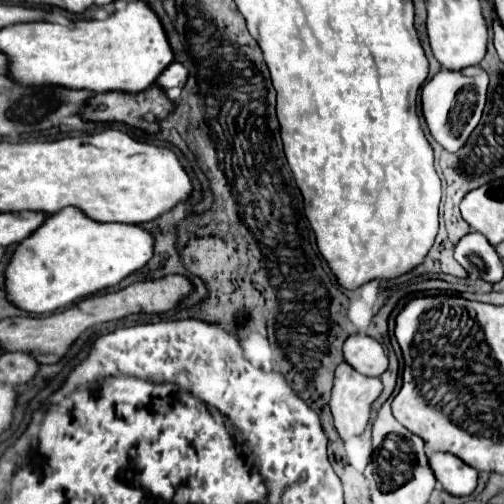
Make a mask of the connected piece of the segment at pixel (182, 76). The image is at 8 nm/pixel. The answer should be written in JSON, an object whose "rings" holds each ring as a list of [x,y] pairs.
{"rings":[[[173,62],[169,66],[169,70],[159,76],[159,86],[163,90],[169,90],[169,88],[183,88],[187,82],[187,68],[181,64],[181,62]]]}

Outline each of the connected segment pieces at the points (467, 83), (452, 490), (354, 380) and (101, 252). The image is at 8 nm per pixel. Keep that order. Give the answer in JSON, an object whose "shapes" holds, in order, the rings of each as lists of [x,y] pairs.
{"shapes":[[[[469,66],[463,70],[443,68],[423,86],[421,102],[427,126],[431,130],[431,136],[445,150],[455,152],[467,142],[467,138],[481,120],[481,112],[487,100],[487,88],[489,88],[489,74],[481,66]]],[[[437,452],[429,456],[431,470],[441,486],[453,496],[469,496],[477,488],[479,472],[465,464],[461,458],[445,452]]],[[[347,362],[339,364],[339,368],[335,370],[335,386],[333,386],[329,406],[331,406],[333,418],[335,418],[335,428],[343,440],[347,440],[351,436],[359,436],[367,428],[373,402],[381,396],[381,392],[383,392],[383,384],[379,378],[363,376],[355,368],[351,368]]],[[[67,206],[51,214],[37,232],[17,246],[5,270],[9,300],[33,314],[69,308],[77,300],[117,286],[129,274],[139,272],[153,258],[153,248],[155,238],[137,224],[97,222],[79,208]]]]}

